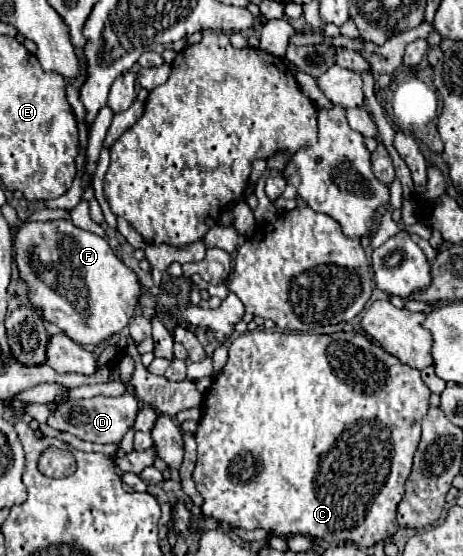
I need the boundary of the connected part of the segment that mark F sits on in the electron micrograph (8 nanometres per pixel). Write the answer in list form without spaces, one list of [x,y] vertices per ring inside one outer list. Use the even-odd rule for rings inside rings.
[[[27,221],[17,237],[17,267],[29,287],[29,303],[43,309],[49,323],[55,323],[79,345],[101,345],[129,325],[141,295],[139,277],[125,267],[109,243],[89,231],[77,229],[71,221]]]

